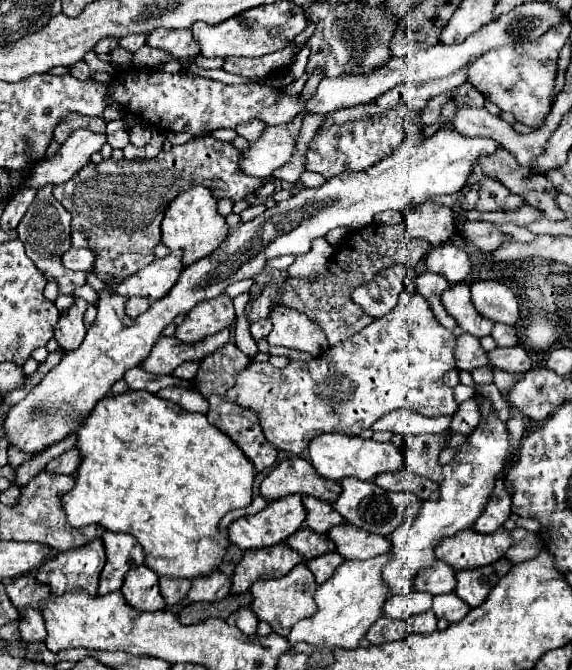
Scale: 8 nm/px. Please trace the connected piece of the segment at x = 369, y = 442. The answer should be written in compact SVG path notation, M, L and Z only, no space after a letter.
M340 433L320 435L314 439L308 447L310 461L318 475L334 481L342 481L346 477L356 477L360 481L372 481L380 473L388 471L400 471L404 465L402 451L392 443L378 443L374 439L362 439L362 437L346 437Z

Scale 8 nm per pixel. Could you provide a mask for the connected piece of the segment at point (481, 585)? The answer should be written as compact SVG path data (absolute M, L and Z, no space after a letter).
M504 557L492 565L486 567L478 567L478 569L466 569L466 571L458 571L456 573L456 595L460 599L464 599L470 607L478 607L488 593L492 591L492 587L510 571L512 563Z

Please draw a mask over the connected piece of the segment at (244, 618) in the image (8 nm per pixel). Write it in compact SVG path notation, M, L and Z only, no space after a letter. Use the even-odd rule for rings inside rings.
M240 609L240 611L236 611L234 615L230 615L226 621L228 621L230 625L240 627L240 631L242 631L246 637L252 637L252 635L256 635L258 619L256 619L256 617L252 619L250 615L244 615L244 613L250 613L250 609ZM248 625L252 625L252 627L248 627Z

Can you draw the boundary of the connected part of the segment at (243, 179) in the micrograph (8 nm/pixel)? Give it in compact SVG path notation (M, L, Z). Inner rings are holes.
M200 137L200 139L190 139L184 145L174 145L170 151L160 151L154 159L104 159L102 163L94 165L88 163L84 169L80 169L70 181L56 185L54 187L54 197L58 203L64 205L64 209L72 215L72 233L70 233L70 243L76 249L92 249L96 253L94 261L94 273L98 279L126 279L134 275L134 271L150 265L154 261L154 247L160 243L160 223L164 219L166 207L186 189L192 185L202 185L208 187L210 193L216 199L230 199L230 201L240 201L246 195L254 193L264 181L260 179L250 179L248 175L242 175L238 171L238 159L240 151L234 149L226 141L216 141L212 137Z

